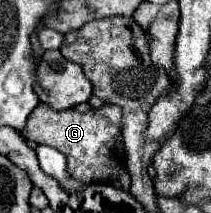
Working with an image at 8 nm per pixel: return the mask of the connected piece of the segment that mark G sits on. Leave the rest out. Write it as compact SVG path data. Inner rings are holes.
M39 104L29 114L27 126L23 128L21 134L25 140L47 144L63 152L67 156L69 172L75 178L87 182L113 182L117 180L119 168L125 164L123 138L121 138L121 108L113 104L103 104L101 108L89 112L77 112L77 110L55 112L47 104Z

